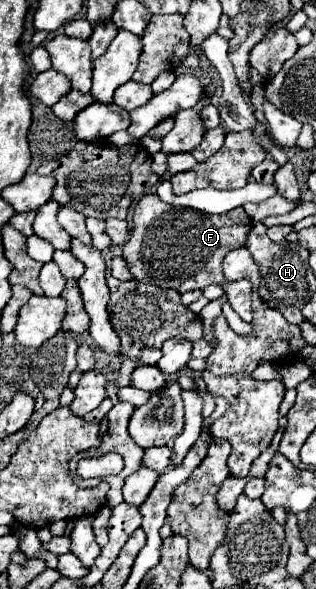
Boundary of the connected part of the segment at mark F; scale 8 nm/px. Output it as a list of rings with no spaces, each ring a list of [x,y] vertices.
[[[156,193],[144,195],[134,209],[130,239],[122,247],[122,257],[128,263],[132,277],[142,283],[176,289],[180,293],[204,289],[216,283],[224,289],[232,309],[242,317],[242,321],[250,323],[252,283],[248,279],[228,281],[222,275],[224,255],[236,247],[242,247],[246,243],[248,231],[252,229],[252,219],[244,211],[236,211],[242,209],[234,209],[224,215],[204,215],[204,211],[168,205]]]

